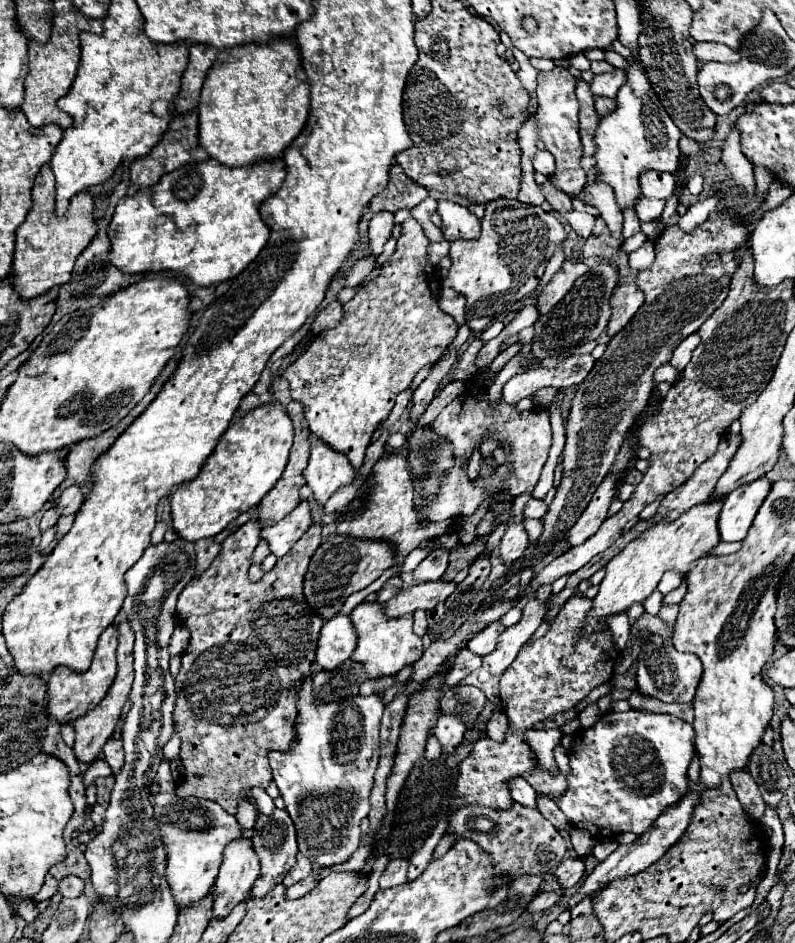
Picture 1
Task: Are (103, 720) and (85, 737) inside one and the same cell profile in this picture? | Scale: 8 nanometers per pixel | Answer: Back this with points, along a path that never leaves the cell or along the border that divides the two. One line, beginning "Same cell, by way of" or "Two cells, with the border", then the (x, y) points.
Same cell, by way of (95, 730)

